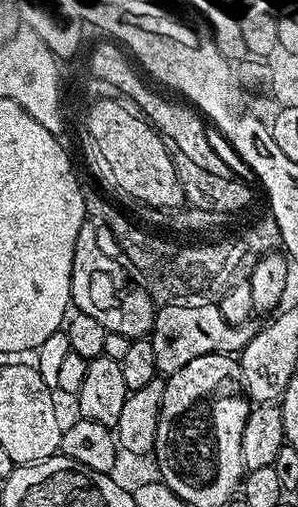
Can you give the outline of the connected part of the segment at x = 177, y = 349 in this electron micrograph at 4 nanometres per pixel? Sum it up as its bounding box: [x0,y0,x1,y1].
[152,302,256,376]

